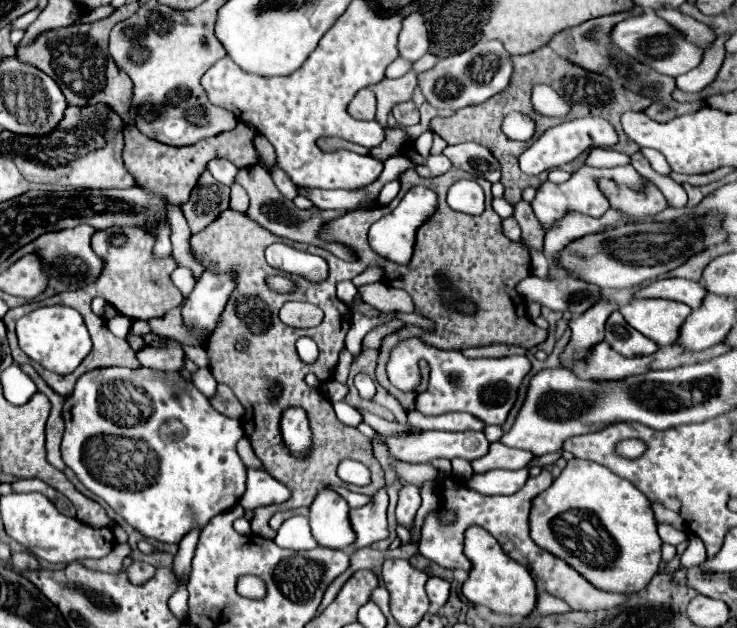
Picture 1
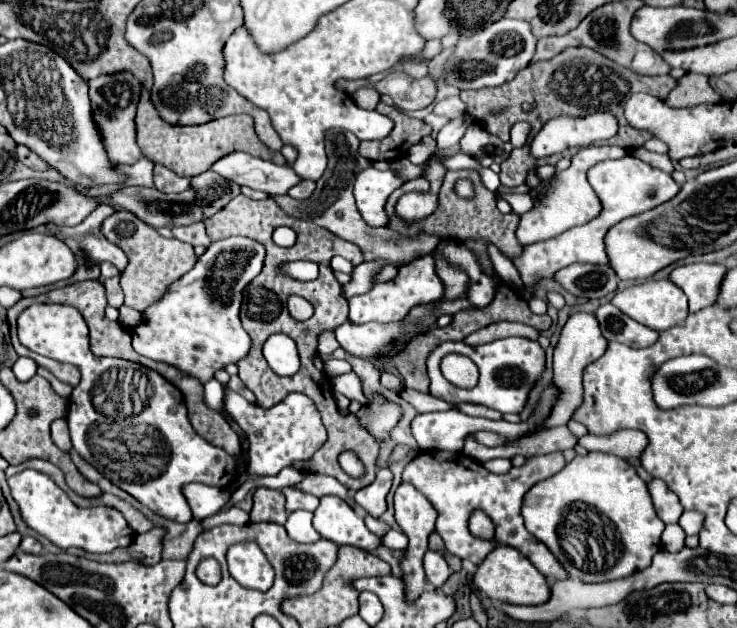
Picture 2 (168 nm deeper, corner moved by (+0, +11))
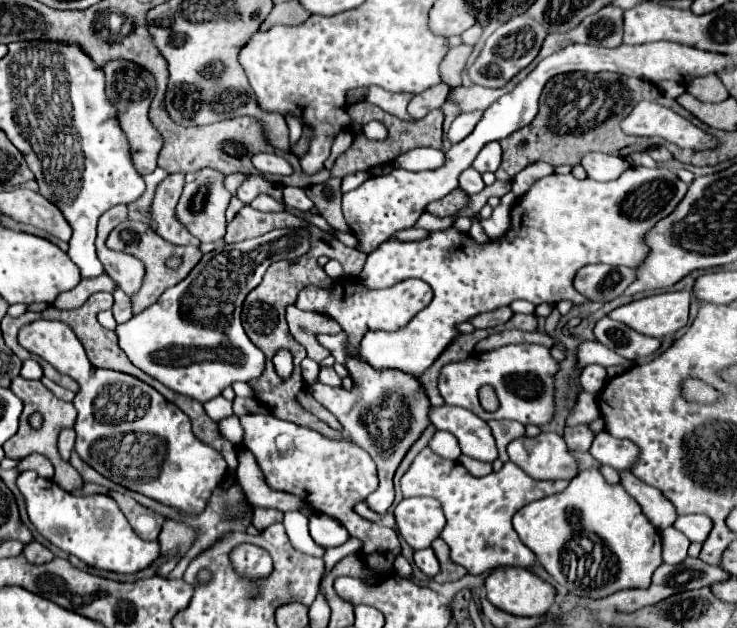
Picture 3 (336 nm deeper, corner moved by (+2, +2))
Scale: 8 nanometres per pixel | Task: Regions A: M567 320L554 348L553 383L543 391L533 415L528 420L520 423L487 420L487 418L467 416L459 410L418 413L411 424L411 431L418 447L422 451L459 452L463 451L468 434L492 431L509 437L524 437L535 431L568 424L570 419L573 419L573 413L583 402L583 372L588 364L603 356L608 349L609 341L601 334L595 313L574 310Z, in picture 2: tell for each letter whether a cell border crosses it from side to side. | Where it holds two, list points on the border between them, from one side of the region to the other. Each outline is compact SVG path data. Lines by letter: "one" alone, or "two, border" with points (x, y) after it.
A: two, border (552, 385), (556, 388), (557, 394), (551, 409), (543, 418), (537, 430)

